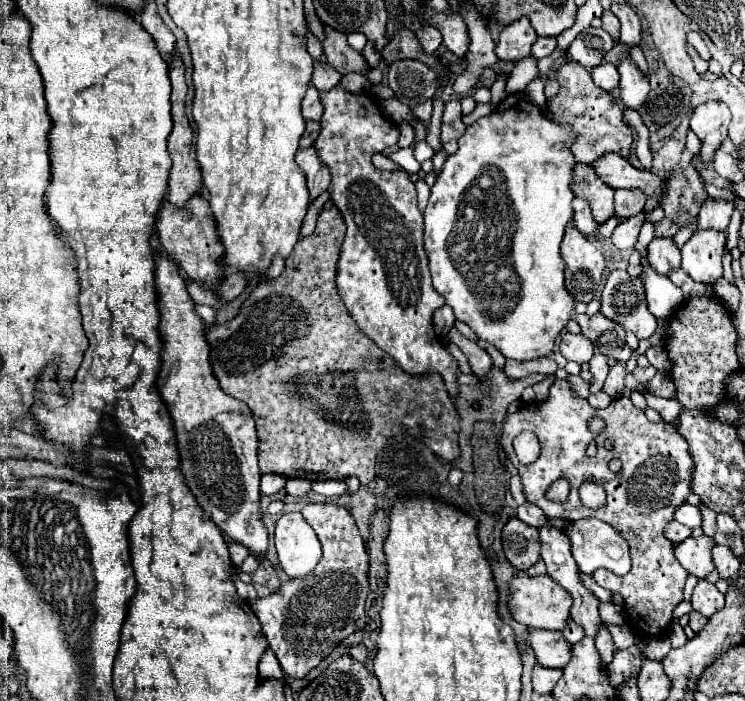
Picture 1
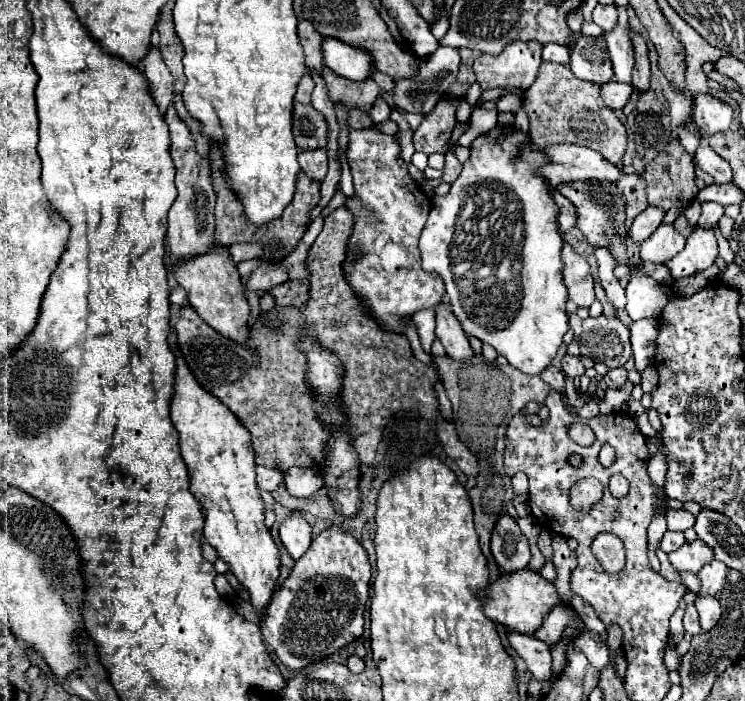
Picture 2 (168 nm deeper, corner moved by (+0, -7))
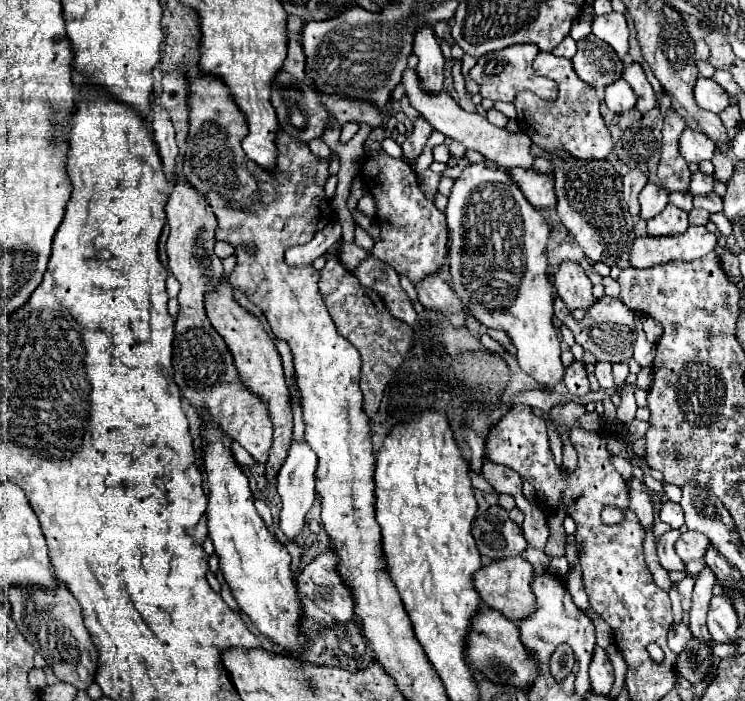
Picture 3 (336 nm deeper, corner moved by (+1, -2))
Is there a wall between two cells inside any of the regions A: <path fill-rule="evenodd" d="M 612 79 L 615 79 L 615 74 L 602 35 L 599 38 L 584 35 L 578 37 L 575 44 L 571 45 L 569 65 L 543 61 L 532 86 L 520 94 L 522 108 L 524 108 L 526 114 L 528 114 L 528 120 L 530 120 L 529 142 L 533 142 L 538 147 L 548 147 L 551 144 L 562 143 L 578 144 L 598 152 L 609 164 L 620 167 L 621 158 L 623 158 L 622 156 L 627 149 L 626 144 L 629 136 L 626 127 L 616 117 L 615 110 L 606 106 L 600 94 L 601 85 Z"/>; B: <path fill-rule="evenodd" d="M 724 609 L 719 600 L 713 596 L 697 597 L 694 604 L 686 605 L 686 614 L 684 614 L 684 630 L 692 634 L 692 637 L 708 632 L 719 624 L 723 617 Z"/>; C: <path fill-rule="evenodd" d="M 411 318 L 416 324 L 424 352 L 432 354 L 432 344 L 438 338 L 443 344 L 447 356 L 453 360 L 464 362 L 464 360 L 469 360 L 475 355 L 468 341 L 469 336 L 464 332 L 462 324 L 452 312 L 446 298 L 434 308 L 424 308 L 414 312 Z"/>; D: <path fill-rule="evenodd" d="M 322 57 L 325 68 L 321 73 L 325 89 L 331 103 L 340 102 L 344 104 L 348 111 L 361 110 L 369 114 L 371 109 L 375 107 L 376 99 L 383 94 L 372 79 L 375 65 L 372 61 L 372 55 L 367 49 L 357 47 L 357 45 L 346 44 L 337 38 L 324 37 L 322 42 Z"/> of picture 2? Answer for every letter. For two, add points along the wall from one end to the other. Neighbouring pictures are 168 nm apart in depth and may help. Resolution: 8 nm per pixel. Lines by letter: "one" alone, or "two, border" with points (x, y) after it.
A: two, border (569, 65), (569, 69), (577, 77), (600, 85)
B: two, border (695, 603), (698, 622), (702, 631)
C: two, border (433, 308), (434, 334), (437, 337)
D: two, border (325, 67), (341, 78), (351, 79), (354, 82), (371, 77)

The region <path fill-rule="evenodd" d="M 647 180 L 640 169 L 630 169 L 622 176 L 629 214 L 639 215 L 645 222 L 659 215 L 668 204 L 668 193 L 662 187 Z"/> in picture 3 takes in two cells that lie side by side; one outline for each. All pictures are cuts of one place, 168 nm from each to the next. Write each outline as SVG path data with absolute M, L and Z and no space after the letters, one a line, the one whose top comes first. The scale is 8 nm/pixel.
M630 169L626 175L622 176L623 192L626 196L629 214L632 216L637 216L640 213L638 197L641 190L647 185L647 180L640 169Z
M647 182L639 194L638 201L640 203L638 215L647 222L665 210L668 204L668 193L657 184Z

